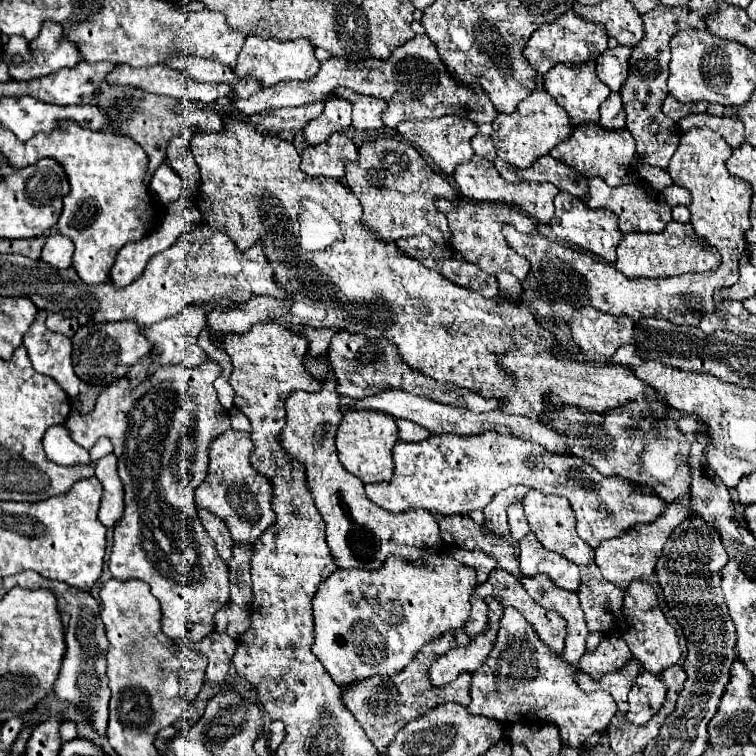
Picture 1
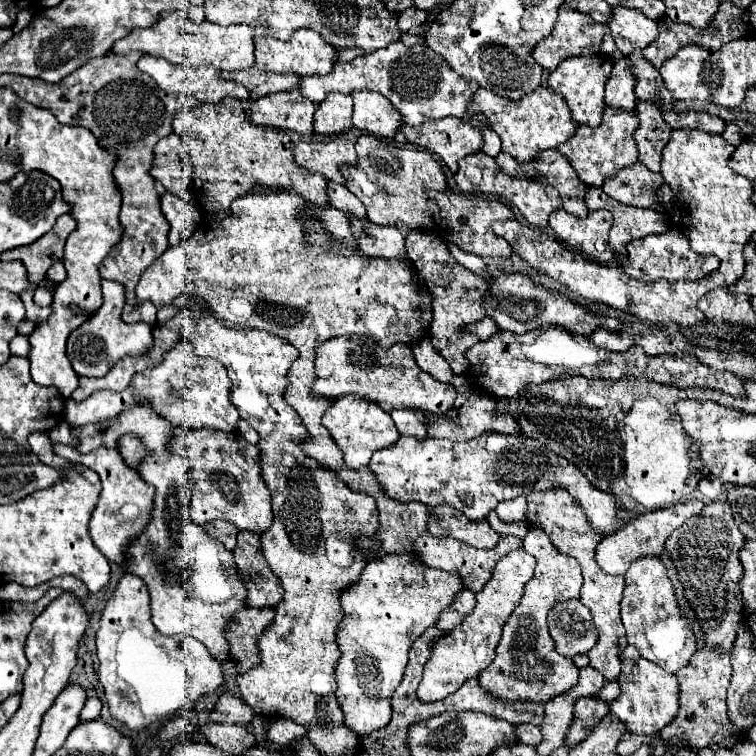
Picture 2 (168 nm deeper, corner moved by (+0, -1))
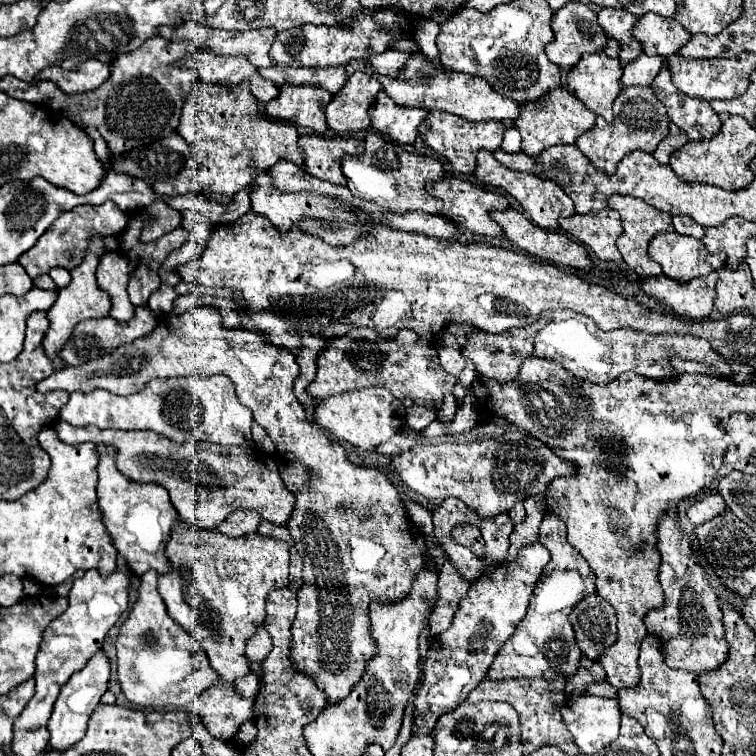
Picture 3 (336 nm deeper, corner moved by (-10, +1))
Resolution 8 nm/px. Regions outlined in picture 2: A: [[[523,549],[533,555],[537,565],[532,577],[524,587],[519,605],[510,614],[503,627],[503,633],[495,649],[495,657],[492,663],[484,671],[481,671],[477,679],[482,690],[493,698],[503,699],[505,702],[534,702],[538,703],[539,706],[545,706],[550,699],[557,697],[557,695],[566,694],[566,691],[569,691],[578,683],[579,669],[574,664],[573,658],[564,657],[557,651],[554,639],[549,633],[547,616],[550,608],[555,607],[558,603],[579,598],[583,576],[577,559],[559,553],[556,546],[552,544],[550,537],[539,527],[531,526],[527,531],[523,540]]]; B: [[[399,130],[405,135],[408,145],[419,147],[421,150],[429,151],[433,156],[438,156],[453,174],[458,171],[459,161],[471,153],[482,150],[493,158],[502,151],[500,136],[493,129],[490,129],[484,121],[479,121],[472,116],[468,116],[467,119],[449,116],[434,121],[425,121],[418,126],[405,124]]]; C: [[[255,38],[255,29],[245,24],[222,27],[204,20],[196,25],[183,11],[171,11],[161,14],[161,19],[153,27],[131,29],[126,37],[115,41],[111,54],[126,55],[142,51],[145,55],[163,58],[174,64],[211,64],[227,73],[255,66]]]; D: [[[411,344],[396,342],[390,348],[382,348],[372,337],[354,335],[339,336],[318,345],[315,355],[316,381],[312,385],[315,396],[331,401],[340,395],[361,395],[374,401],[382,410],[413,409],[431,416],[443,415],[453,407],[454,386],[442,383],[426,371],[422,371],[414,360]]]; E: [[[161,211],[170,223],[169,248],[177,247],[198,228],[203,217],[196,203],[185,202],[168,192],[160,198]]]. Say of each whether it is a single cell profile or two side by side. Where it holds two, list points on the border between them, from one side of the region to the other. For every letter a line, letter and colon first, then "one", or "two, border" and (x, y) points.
A: one
B: two, border (467, 118), (481, 133), (482, 149)
C: one
D: one
E: one

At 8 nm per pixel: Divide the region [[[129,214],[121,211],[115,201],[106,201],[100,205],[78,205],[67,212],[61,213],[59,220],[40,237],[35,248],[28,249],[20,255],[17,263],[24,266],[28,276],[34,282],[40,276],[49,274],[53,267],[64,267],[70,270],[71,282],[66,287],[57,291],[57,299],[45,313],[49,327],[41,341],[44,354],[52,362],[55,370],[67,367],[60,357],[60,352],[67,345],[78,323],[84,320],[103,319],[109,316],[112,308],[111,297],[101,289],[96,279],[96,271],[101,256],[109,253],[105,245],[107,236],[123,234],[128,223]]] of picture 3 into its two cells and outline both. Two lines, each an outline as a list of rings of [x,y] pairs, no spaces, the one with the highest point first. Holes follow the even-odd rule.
[[[106,201],[100,205],[78,205],[67,212],[61,213],[59,220],[51,225],[51,228],[40,237],[35,244],[35,248],[28,249],[27,252],[20,255],[17,263],[24,266],[28,276],[34,282],[40,276],[49,274],[53,267],[64,267],[72,270],[80,265],[84,259],[85,249],[88,247],[88,240],[91,236],[100,234],[103,236],[120,236],[123,234],[125,225],[128,223],[129,214],[121,211],[115,201]]]
[[[100,234],[93,235],[88,240],[88,247],[85,249],[84,259],[77,265],[75,269],[70,270],[71,282],[66,287],[57,291],[57,299],[45,313],[49,321],[49,327],[41,341],[44,354],[48,360],[52,362],[55,370],[62,370],[67,367],[64,360],[60,357],[60,352],[67,345],[68,339],[72,335],[74,328],[78,323],[84,320],[103,319],[109,316],[109,311],[112,308],[111,297],[108,293],[101,289],[96,279],[96,271],[101,256],[109,253],[105,245],[107,236]]]

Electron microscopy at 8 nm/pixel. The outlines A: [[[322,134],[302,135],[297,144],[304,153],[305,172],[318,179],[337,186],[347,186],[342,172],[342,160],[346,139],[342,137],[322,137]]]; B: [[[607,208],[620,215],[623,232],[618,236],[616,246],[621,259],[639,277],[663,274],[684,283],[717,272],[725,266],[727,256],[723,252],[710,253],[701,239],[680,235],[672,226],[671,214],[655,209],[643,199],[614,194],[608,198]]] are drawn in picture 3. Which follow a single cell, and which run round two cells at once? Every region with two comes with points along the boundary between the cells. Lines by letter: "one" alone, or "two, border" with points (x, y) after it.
A: one
B: two, border (673, 230), (658, 232), (647, 245), (647, 254), (660, 266), (663, 273)

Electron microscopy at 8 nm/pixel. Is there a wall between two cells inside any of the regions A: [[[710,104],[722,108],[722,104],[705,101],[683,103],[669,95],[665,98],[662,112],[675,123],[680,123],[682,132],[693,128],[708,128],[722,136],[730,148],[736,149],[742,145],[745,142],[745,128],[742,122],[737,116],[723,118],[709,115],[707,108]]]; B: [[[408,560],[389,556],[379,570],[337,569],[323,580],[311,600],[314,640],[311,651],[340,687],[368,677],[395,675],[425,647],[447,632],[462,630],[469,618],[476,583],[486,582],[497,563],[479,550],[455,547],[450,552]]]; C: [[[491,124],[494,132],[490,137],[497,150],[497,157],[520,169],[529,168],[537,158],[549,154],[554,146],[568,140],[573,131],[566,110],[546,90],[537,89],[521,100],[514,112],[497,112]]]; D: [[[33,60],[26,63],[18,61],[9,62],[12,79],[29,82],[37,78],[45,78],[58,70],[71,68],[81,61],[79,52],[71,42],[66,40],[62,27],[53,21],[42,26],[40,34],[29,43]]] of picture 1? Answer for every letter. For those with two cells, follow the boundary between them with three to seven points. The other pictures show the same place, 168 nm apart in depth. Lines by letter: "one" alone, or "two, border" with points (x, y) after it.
A: two, border (708, 115), (698, 113), (686, 116), (679, 122)
B: two, border (449, 554), (471, 565), (475, 569), (477, 582)
C: one
D: one

